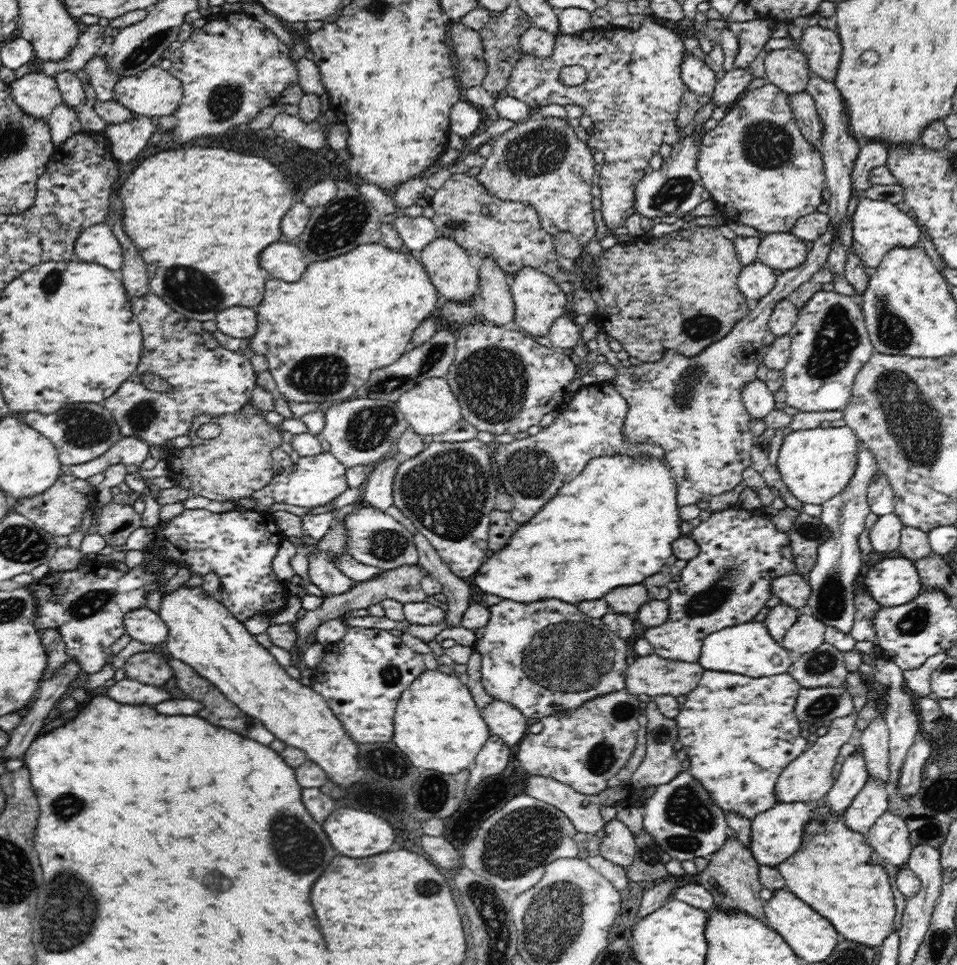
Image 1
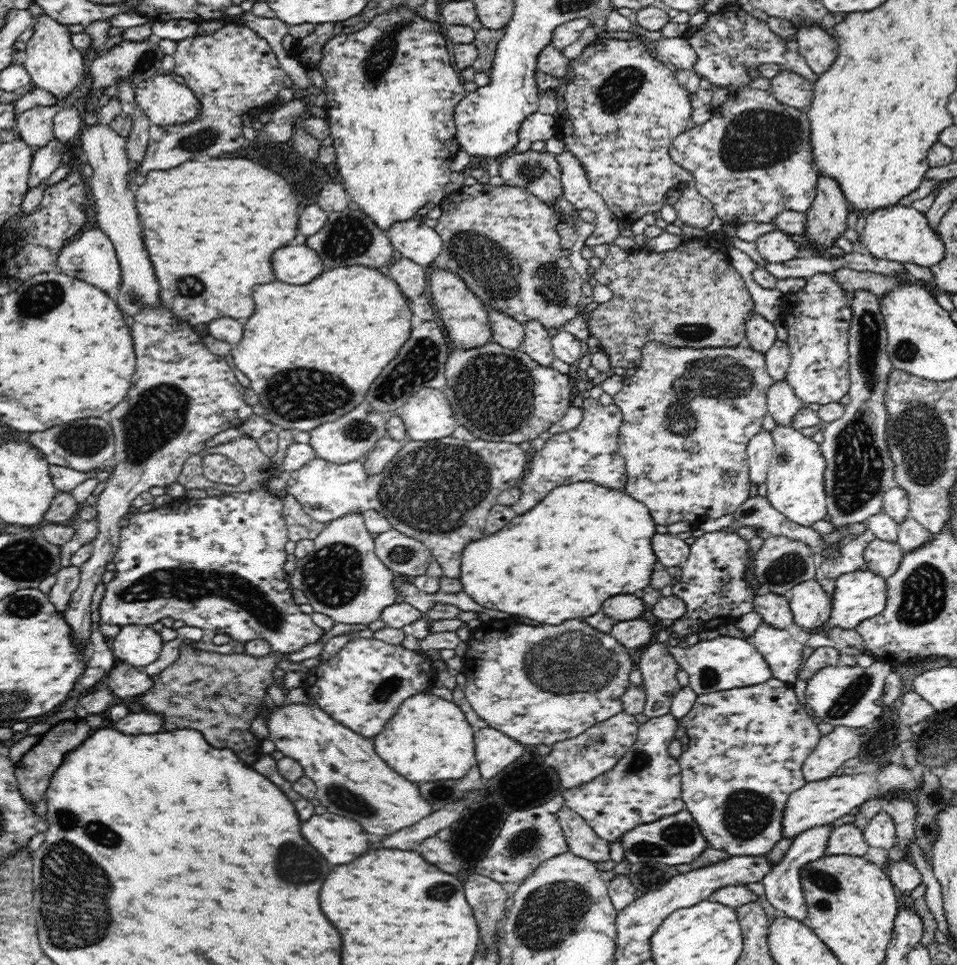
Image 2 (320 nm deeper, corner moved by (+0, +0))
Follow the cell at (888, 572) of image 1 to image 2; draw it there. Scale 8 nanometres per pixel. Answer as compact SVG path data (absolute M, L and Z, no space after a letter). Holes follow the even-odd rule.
M861 569L840 576L836 580L834 593L830 596L831 610L826 620L828 628L854 630L862 621L880 614L886 606L886 592L885 579L868 570Z

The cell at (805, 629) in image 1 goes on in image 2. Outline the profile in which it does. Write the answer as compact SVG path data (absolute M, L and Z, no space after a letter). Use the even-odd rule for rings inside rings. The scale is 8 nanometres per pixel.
M816 578L800 582L792 590L789 605L793 622L808 632L812 628L820 628L822 624L826 624L831 610L830 597Z

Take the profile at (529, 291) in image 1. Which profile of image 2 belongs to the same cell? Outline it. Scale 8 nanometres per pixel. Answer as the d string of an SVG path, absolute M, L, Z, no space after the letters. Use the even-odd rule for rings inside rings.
M530 321L524 325L525 335L519 349L528 354L538 365L550 367L555 359L550 334L538 321Z

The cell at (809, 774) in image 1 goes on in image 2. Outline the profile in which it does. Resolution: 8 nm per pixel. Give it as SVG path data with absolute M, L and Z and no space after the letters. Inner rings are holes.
M834 726L833 730L826 734L821 735L816 748L807 756L804 761L802 770L804 778L807 782L819 781L823 778L834 776L834 772L850 758L856 758L860 750L860 731L851 729L847 726Z

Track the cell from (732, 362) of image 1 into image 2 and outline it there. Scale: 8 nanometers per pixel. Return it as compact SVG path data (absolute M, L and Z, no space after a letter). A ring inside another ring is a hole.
M652 341L647 342L643 348L641 363L635 368L636 373L630 377L630 384L613 396L613 403L622 413L622 426L619 428L619 451L624 457L625 478L624 486L619 490L630 495L636 501L648 508L655 525L670 526L679 522L690 523L696 527L707 520L716 520L726 515L733 514L742 503L748 499L750 492L750 477L748 470L747 446L752 437L762 432L762 421L767 412L767 389L773 385L773 380L768 375L765 355L762 355L747 346L744 341L735 347L693 349L692 347L671 347Z

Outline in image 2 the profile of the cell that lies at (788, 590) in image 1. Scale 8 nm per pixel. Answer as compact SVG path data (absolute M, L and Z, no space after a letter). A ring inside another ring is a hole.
M774 593L756 595L752 604L752 611L762 617L762 622L774 629L786 629L793 622L792 609L783 595Z

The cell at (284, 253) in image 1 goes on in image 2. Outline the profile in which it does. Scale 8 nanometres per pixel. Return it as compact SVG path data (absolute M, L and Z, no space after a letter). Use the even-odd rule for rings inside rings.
M308 245L284 246L272 256L272 268L278 280L304 285L324 272L320 255Z

